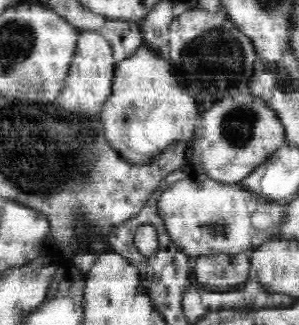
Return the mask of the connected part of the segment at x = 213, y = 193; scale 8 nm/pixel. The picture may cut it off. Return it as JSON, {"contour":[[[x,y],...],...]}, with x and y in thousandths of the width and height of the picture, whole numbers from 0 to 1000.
{"contour":[[[639,523],[625,548],[585,563],[532,597],[528,662],[582,754],[642,797],[739,778],[819,778],[863,766],[913,726],[913,711],[846,708],[833,683],[839,652],[886,628],[890,615],[799,582],[793,563],[736,563],[652,523]]]}

